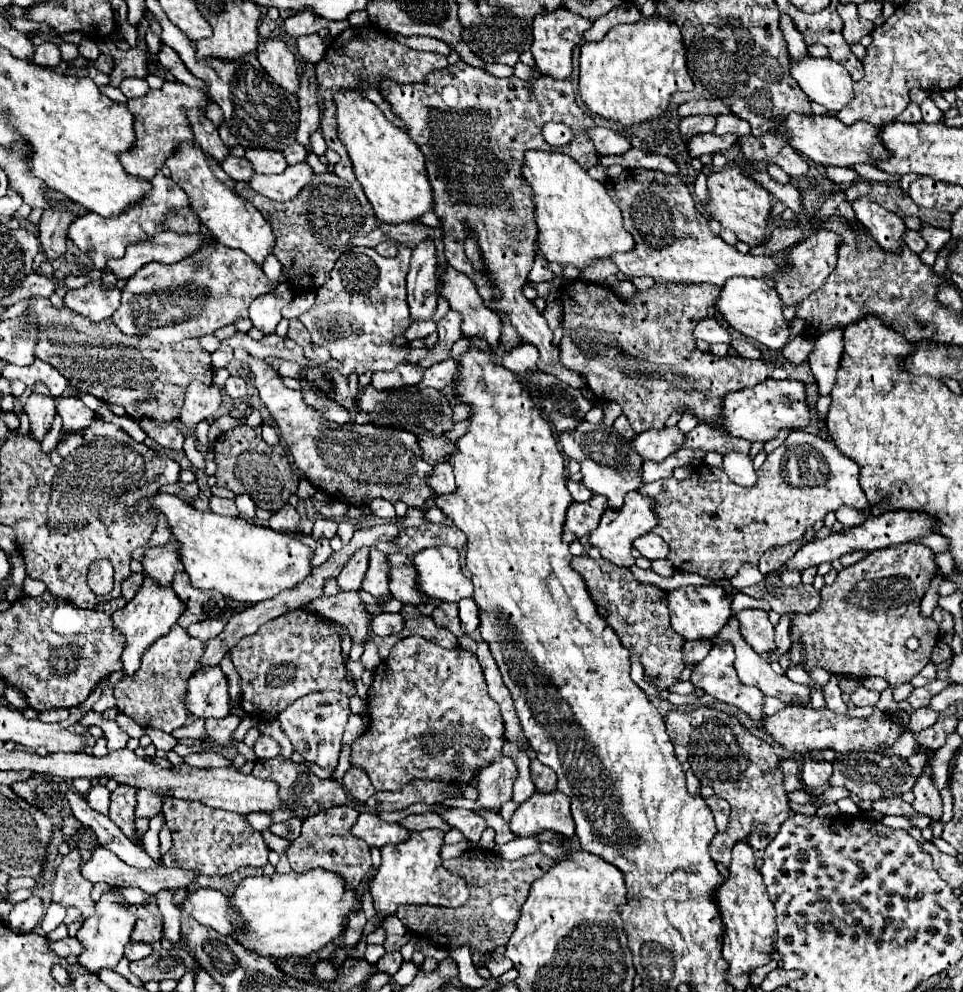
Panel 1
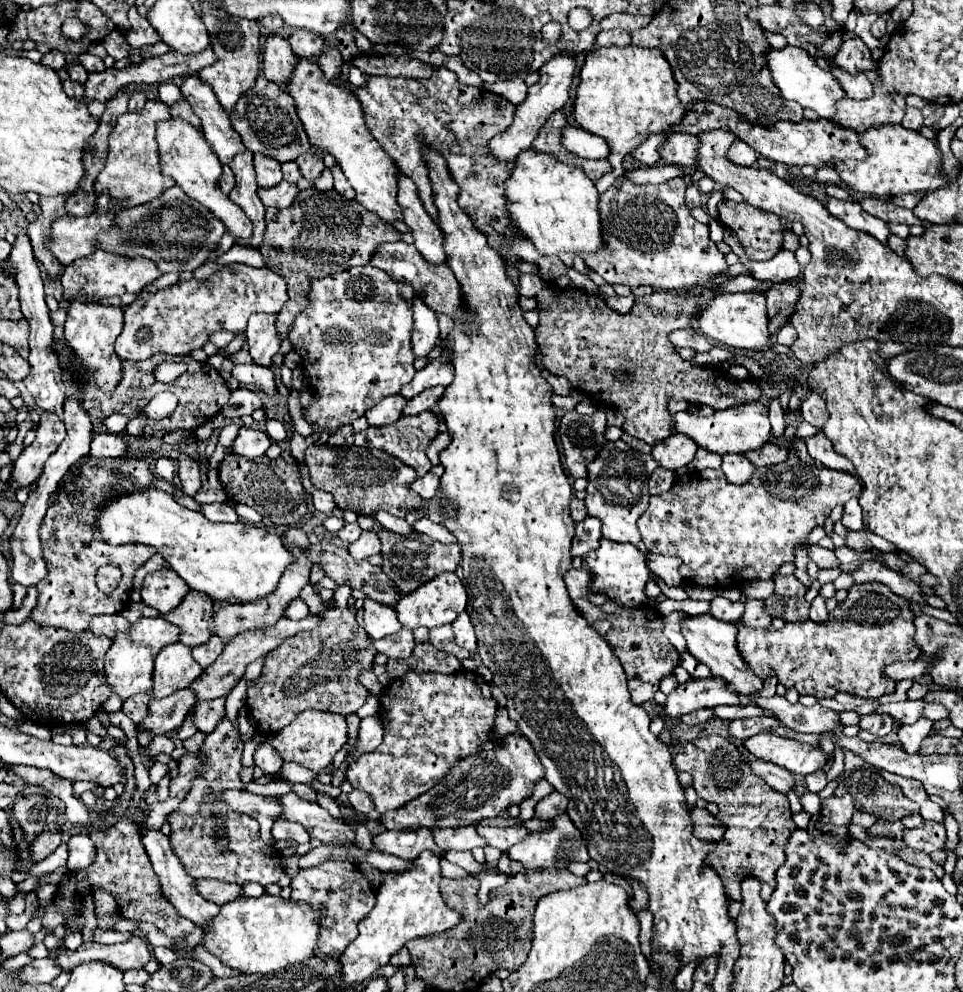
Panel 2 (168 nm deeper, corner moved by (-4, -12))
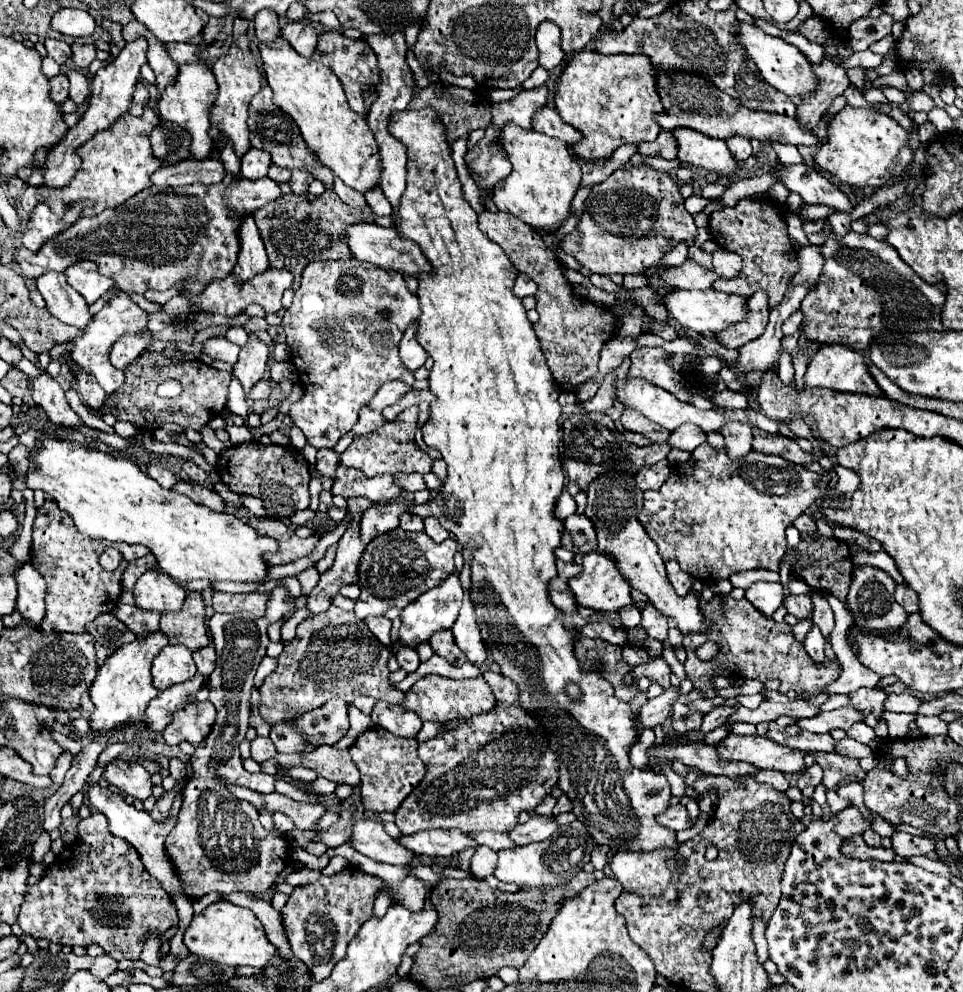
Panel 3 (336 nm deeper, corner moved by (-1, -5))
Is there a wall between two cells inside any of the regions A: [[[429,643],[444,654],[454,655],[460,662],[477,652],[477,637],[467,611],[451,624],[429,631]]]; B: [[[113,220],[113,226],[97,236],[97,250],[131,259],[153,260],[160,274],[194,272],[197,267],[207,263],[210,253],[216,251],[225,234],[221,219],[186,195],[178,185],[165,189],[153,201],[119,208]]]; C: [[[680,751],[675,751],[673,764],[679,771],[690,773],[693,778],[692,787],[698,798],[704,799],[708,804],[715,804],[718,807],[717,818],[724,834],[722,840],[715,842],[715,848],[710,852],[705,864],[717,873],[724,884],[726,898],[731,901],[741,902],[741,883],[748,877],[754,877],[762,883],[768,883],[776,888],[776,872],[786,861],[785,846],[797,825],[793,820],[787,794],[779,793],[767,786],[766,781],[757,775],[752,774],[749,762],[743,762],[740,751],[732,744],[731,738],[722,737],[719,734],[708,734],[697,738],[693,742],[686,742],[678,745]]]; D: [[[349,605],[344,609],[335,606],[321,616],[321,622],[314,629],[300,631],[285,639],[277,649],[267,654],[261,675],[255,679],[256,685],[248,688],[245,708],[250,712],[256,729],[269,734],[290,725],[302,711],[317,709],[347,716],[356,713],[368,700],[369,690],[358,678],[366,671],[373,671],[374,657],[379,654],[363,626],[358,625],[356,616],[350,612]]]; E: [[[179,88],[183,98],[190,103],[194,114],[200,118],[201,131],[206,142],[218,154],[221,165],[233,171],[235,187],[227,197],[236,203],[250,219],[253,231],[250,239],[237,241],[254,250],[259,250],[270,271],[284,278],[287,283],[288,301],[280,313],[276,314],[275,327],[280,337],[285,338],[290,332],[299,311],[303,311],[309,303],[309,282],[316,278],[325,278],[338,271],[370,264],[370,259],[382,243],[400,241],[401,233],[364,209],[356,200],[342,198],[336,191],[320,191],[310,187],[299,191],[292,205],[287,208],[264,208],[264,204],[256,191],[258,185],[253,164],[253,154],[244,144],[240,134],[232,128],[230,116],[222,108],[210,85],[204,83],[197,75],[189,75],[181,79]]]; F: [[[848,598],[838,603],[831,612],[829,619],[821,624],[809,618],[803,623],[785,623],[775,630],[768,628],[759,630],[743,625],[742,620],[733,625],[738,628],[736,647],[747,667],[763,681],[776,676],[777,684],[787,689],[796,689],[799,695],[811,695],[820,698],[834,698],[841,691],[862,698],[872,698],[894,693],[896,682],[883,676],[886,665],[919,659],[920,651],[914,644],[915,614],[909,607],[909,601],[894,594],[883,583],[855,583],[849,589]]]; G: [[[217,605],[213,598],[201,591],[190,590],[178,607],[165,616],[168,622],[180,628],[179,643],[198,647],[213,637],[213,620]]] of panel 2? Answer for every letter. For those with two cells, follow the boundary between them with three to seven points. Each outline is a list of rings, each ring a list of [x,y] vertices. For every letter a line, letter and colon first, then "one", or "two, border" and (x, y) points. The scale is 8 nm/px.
A: two, border (451, 623), (453, 640), (472, 654)
B: one
C: one
D: one
E: two, border (265, 208), (265, 226), (259, 249)
F: one
G: one

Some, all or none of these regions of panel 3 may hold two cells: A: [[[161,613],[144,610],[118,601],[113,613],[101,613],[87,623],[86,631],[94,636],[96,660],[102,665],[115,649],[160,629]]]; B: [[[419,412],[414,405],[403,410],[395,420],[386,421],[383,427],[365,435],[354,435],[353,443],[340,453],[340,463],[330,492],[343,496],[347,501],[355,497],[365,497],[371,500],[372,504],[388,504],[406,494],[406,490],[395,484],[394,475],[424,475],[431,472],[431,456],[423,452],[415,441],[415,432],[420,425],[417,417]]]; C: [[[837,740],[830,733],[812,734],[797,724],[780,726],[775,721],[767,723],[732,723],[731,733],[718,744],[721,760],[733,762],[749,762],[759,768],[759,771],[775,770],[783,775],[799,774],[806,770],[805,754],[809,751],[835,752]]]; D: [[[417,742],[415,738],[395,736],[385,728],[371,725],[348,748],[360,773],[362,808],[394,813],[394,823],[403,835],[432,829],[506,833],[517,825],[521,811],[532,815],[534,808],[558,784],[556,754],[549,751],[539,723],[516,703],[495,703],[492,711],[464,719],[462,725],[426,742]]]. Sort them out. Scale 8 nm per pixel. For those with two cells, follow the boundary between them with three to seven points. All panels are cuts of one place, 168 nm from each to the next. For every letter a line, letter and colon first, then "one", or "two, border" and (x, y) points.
A: two, border (112, 614), (120, 619), (137, 637)
B: two, border (340, 463), (349, 467), (357, 467), (366, 476), (382, 473), (391, 473), (393, 475)
C: two, border (731, 733), (764, 735), (779, 743), (789, 747), (796, 747), (806, 752)
D: two, border (418, 744), (417, 755), (426, 766), (426, 772), (394, 813)

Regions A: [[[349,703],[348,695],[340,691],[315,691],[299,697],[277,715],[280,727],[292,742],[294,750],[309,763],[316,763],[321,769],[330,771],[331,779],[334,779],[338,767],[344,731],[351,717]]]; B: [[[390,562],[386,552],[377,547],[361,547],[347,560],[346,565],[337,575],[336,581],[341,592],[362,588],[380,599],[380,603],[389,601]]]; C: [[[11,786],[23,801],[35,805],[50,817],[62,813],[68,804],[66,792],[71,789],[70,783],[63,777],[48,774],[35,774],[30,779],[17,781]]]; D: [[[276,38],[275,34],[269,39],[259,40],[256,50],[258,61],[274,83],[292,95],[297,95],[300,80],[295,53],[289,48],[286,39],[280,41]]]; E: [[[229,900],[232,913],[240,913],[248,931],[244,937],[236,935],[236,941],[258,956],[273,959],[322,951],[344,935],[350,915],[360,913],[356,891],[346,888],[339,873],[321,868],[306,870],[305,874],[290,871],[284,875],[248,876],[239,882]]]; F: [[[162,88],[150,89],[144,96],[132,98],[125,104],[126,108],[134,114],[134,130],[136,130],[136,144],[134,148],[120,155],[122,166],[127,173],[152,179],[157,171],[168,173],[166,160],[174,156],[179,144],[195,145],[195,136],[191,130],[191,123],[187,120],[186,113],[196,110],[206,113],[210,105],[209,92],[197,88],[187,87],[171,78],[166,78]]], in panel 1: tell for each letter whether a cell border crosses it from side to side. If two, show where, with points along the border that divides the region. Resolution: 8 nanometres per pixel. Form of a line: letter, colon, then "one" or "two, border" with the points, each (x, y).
A: one
B: two, border (369, 548), (367, 569), (363, 574), (360, 583), (361, 587)
C: one
D: one
E: one
F: one

